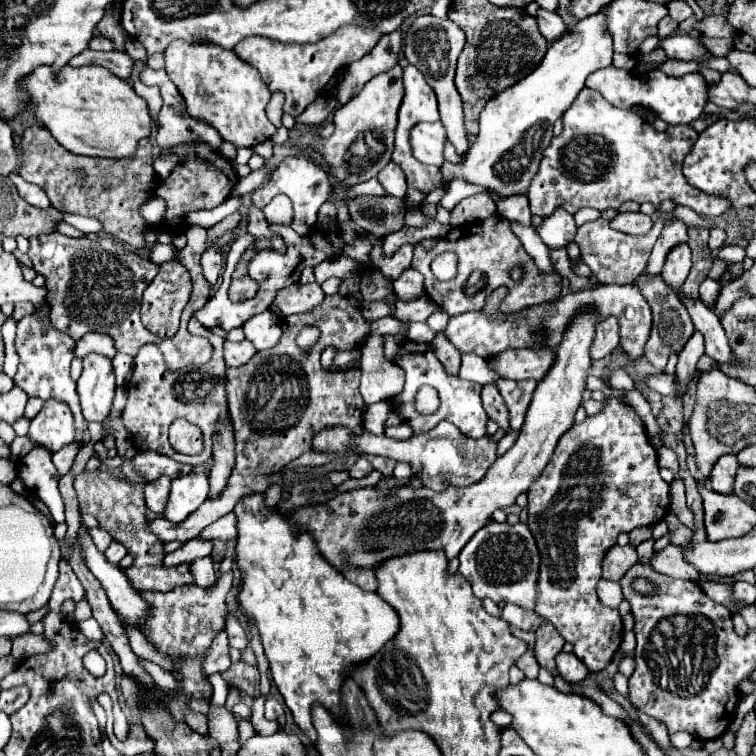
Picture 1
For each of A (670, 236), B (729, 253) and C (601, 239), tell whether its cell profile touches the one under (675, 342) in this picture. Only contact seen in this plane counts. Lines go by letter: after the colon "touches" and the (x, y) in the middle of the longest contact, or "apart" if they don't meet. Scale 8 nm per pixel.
A: touches (651, 275)
B: apart
C: touches (638, 275)

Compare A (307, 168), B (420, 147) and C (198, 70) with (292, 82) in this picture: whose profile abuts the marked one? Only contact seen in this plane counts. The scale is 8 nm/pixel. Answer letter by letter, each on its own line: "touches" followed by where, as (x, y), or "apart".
A: apart
B: apart
C: touches (254, 68)

